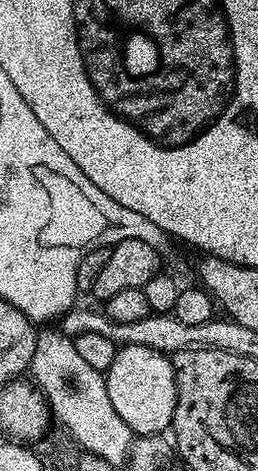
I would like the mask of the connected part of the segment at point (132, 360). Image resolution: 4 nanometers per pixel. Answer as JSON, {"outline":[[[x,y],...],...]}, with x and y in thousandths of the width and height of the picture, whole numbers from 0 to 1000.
{"outline":[[[469,732],[403,803],[426,858],[527,928],[601,928],[663,913],[682,862],[682,790],[655,752],[581,737]]]}

